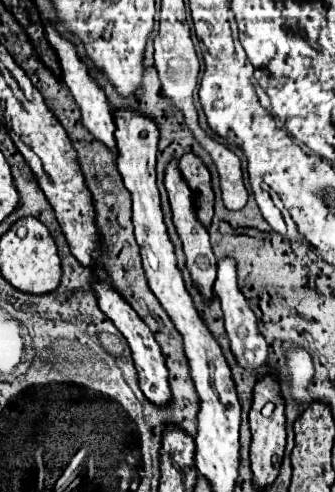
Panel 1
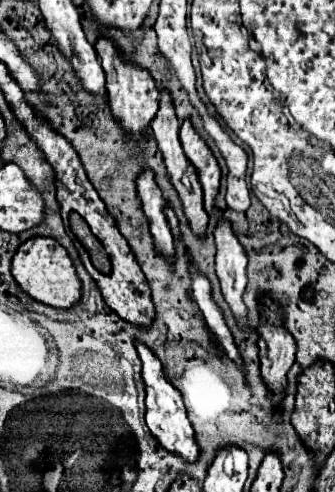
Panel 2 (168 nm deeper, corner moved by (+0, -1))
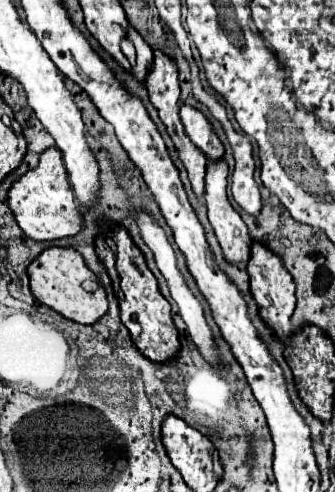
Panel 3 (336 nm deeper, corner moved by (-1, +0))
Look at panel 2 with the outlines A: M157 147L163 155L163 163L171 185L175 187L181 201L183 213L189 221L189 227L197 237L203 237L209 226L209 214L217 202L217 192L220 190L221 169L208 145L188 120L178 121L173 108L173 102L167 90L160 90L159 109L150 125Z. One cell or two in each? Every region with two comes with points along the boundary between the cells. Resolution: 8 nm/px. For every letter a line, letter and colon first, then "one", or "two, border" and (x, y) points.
A: two, border (182, 122), (179, 127), (179, 142), (198, 176), (202, 188), (203, 207), (208, 214)

